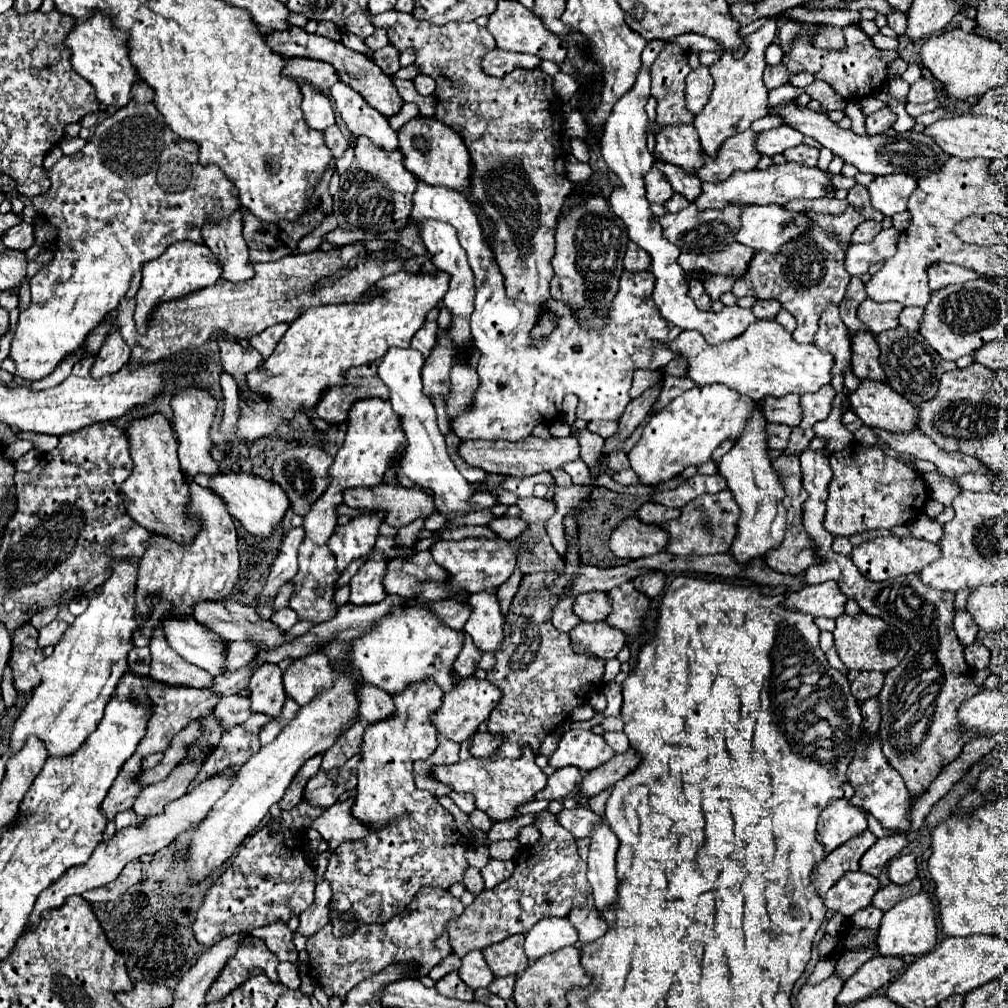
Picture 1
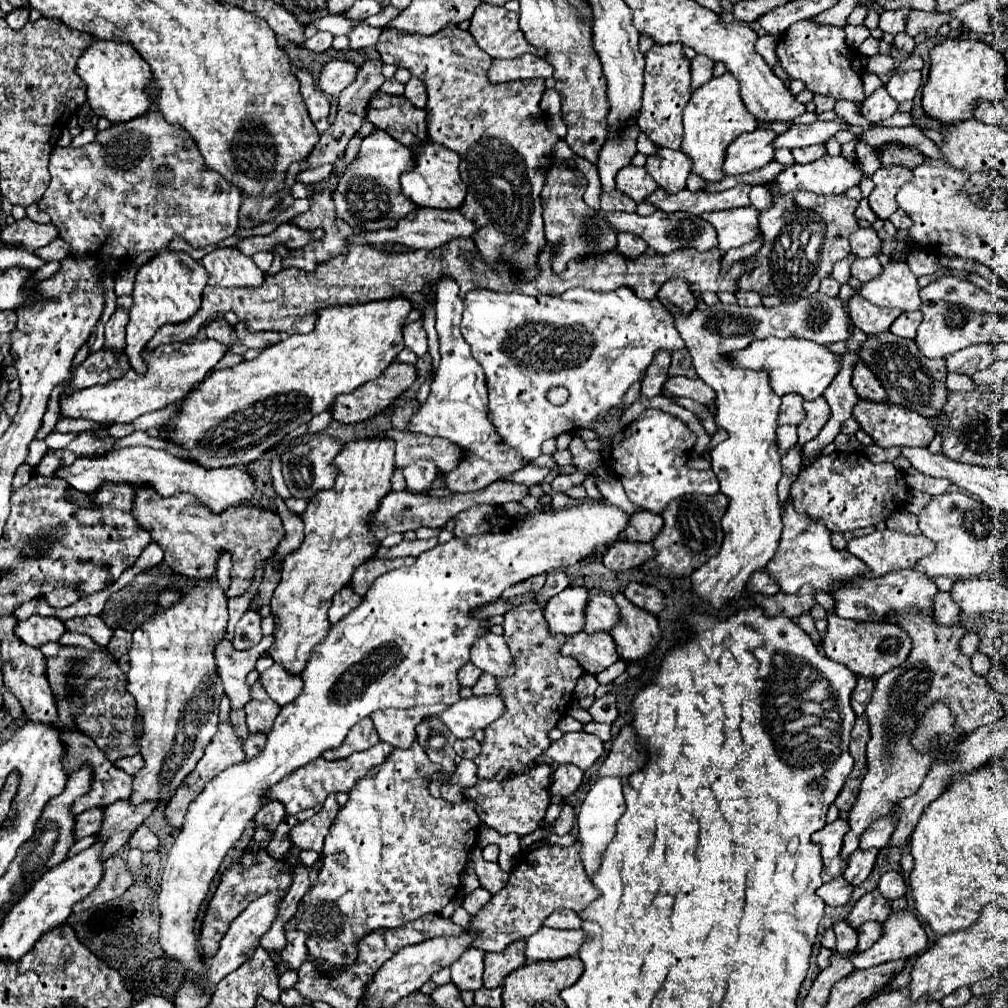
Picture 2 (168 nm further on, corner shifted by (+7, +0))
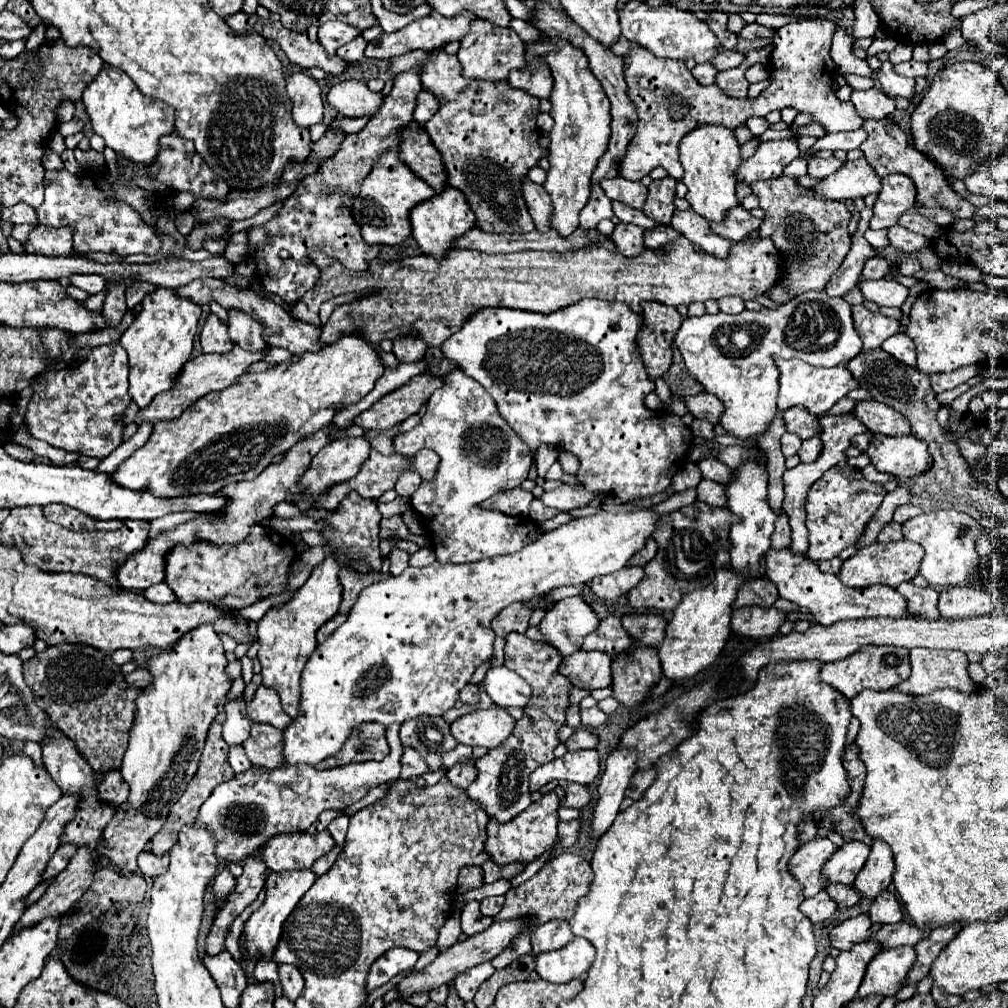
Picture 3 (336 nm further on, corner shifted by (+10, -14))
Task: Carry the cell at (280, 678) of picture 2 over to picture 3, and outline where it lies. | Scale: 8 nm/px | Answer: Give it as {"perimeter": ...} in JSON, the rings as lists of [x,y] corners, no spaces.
{"perimeter":[[[259,685],[255,697],[251,699],[251,703],[247,705],[249,717],[251,721],[259,721],[259,723],[271,723],[277,729],[285,729],[293,719],[283,711],[279,695],[273,687],[265,687]]]}

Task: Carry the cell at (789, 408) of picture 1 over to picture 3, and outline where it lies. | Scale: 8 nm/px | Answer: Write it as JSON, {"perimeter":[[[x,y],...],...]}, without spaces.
{"perimeter":[[[791,407],[789,411],[785,411],[783,421],[785,429],[799,435],[801,439],[809,439],[815,433],[819,433],[819,421],[813,415],[809,415],[803,407]]]}

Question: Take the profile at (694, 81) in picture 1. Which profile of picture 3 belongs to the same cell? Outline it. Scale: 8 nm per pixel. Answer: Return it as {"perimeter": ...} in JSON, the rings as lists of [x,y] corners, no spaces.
{"perimeter":[[[701,63],[701,65],[695,65],[693,67],[693,77],[701,83],[701,85],[711,85],[715,75],[717,75],[717,69],[713,69],[711,63]]]}

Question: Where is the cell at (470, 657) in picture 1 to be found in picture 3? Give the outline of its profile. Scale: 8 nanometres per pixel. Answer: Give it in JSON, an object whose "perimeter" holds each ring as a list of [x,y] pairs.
{"perimeter":[[[467,685],[467,687],[461,691],[459,699],[461,699],[463,703],[467,703],[467,705],[479,703],[479,685]]]}

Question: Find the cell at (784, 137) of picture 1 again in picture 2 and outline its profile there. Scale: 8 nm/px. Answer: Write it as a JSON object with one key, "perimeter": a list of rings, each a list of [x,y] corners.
{"perimeter":[[[832,119],[832,121],[814,121],[810,125],[792,125],[788,133],[778,135],[774,139],[774,147],[808,147],[826,143],[830,137],[834,137],[838,131],[844,131],[850,123],[844,119]]]}

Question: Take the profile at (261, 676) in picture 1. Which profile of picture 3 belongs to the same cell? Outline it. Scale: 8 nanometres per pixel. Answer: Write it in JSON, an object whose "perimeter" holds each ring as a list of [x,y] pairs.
{"perimeter":[[[255,721],[251,725],[251,735],[243,747],[253,765],[265,769],[281,767],[281,729]]]}

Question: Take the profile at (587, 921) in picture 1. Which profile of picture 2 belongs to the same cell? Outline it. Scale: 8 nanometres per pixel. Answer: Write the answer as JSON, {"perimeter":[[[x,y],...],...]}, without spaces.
{"perimeter":[[[560,909],[554,911],[546,921],[544,927],[552,927],[552,929],[580,929],[582,921],[578,917],[578,913],[568,911],[568,909]]]}

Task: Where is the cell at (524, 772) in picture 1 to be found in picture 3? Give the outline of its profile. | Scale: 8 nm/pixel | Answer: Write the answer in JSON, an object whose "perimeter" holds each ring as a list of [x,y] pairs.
{"perimeter":[[[551,789],[539,801],[533,801],[523,813],[519,813],[517,817],[513,817],[507,823],[499,823],[497,819],[489,819],[485,851],[491,855],[491,859],[497,865],[507,865],[507,863],[513,863],[513,861],[529,863],[529,861],[537,859],[547,847],[551,847],[557,841],[559,799],[561,799],[559,789]]]}

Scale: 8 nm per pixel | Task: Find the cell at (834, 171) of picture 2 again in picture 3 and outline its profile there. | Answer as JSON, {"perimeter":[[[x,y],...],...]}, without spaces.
{"perimeter":[[[861,157],[857,161],[847,161],[841,169],[821,179],[811,189],[817,199],[847,201],[847,199],[857,199],[857,197],[867,197],[871,193],[879,193],[881,179],[869,167],[865,157]]]}

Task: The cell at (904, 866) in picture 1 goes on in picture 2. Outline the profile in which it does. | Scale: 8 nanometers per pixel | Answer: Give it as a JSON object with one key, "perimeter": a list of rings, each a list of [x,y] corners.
{"perimeter":[[[888,871],[888,873],[882,875],[882,879],[878,883],[878,891],[888,901],[894,901],[894,899],[900,899],[906,893],[906,885],[904,885],[904,879],[900,877],[898,871]]]}

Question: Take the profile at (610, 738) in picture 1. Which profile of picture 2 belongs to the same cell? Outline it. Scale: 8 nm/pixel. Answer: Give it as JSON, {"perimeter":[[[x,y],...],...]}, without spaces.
{"perimeter":[[[590,721],[584,725],[584,731],[586,733],[592,733],[596,737],[600,737],[602,741],[608,741],[610,739],[610,725],[606,723],[596,723],[596,721]]]}

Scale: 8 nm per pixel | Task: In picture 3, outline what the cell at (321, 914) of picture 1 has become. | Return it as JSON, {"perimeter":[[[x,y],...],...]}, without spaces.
{"perimeter":[[[279,963],[277,969],[279,969],[279,981],[281,981],[281,987],[283,987],[283,995],[289,1001],[297,1001],[297,997],[303,991],[303,983],[305,983],[301,971],[297,967],[285,965],[285,963]]]}

